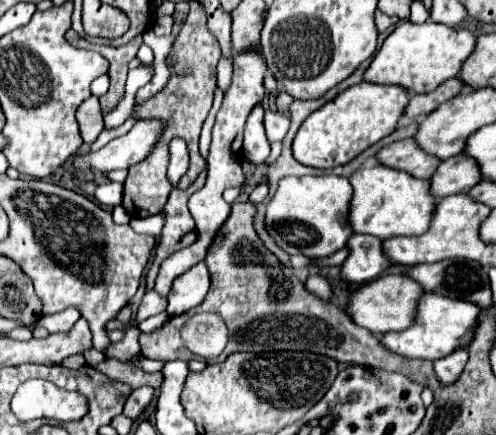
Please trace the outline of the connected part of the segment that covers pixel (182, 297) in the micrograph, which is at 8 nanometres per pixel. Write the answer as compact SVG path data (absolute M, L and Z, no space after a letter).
M197 263L193 265L187 273L179 275L173 285L171 285L171 293L169 293L169 307L167 313L169 317L177 317L187 313L189 309L197 307L203 303L205 295L209 291L209 271L205 263Z

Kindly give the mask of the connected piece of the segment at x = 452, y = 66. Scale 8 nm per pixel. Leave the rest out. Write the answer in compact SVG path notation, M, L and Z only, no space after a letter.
M405 21L383 41L379 53L367 67L363 81L375 85L399 85L409 93L427 93L443 81L457 77L473 47L475 37L467 29L451 29L433 21L425 21L421 25Z

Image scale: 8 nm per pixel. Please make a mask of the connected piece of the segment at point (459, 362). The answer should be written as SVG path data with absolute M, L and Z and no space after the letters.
M455 349L455 353L449 353L447 357L437 359L433 365L435 365L435 373L437 373L439 381L445 385L453 383L461 375L467 359L469 359L467 349Z

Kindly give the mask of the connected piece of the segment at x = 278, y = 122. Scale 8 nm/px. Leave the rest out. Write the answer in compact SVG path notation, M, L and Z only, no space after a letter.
M265 111L265 131L269 141L281 141L289 129L289 117L281 111Z

